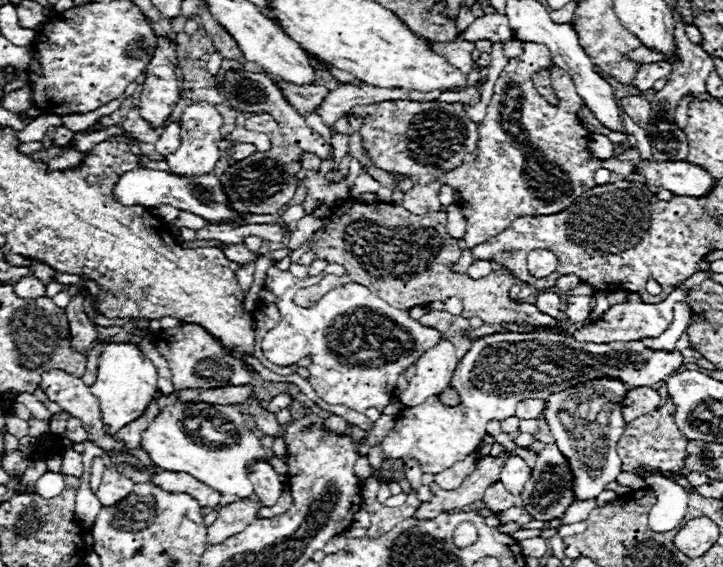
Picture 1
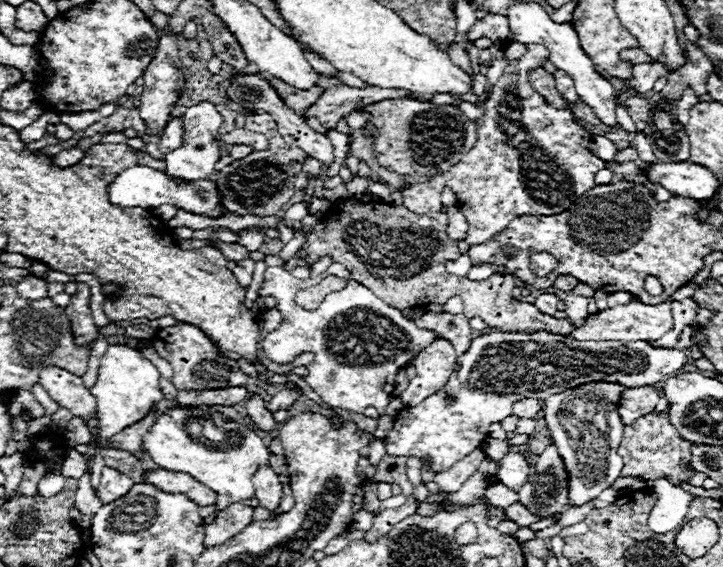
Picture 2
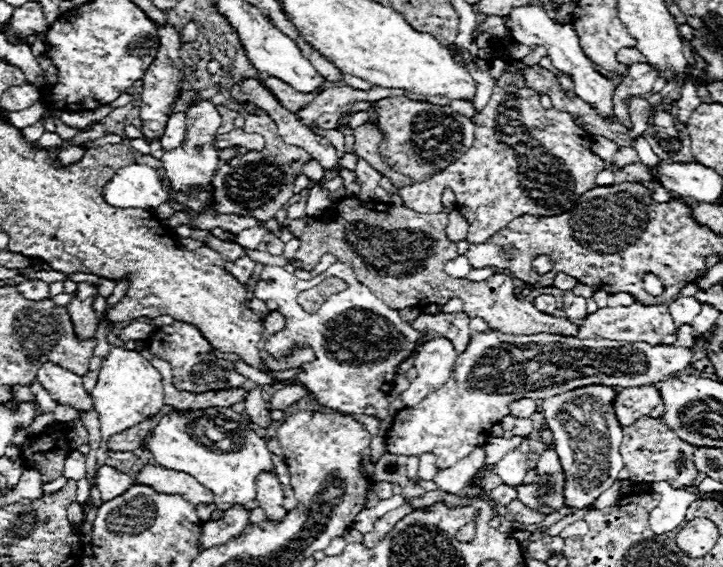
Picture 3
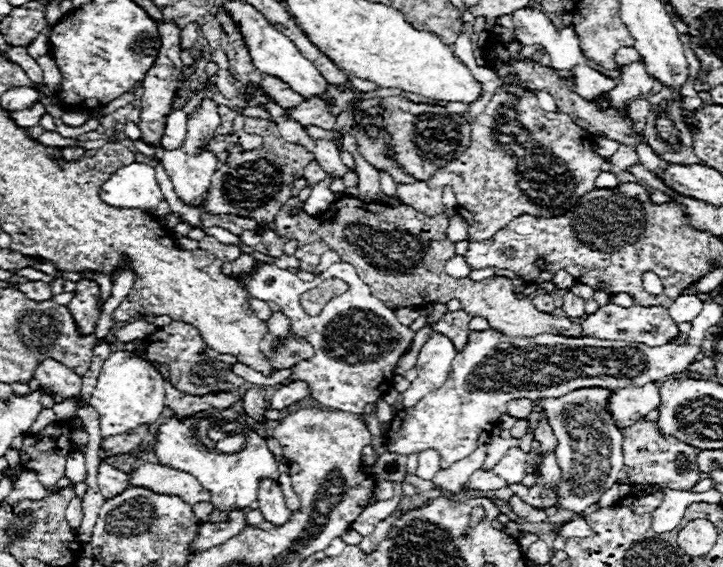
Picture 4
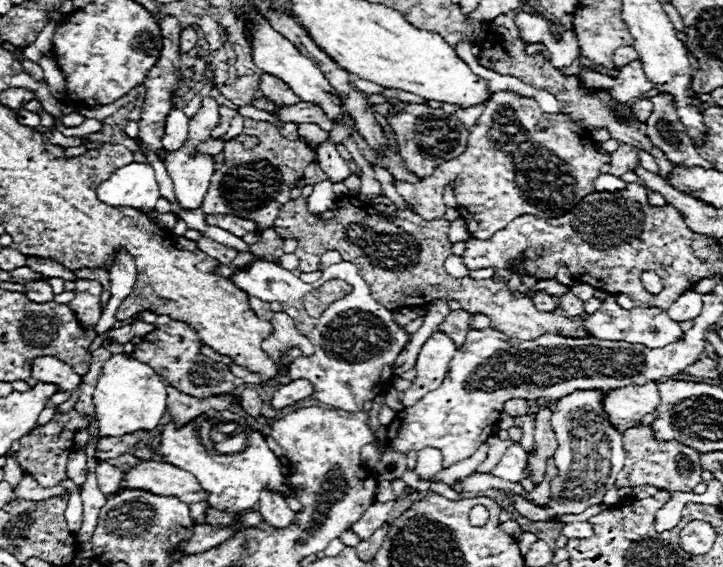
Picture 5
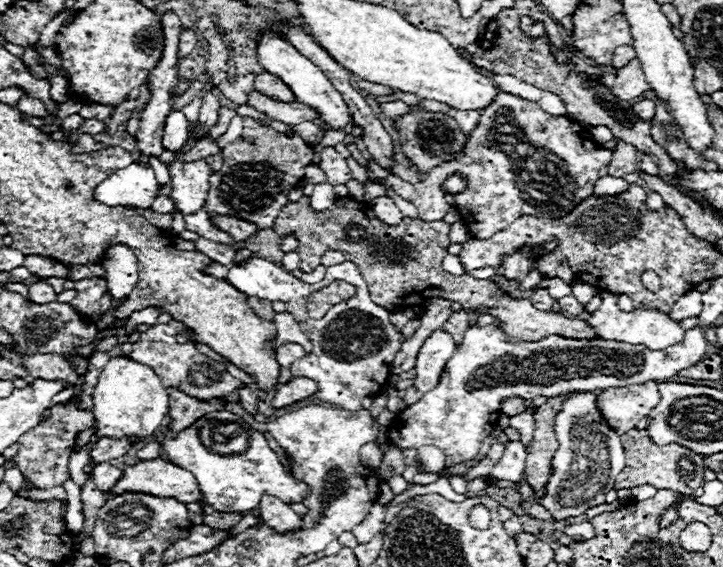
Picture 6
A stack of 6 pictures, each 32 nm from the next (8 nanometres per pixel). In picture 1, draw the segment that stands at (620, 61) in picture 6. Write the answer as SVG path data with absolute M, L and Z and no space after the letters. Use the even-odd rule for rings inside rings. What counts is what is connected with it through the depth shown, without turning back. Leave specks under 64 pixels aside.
M642 46L636 48L636 50L630 50L628 58L638 62L638 64L652 64L652 62L660 62L662 60L662 56L654 54L654 52L650 52L648 48L642 48Z

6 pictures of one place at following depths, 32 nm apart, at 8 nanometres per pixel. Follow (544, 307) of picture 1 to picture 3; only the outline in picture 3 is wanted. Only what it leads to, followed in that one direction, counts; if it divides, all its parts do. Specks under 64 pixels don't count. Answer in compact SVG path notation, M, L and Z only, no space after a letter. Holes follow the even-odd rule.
M550 294L536 296L536 298L534 298L534 306L536 306L538 310L542 310L542 312L550 312L550 314L554 314L554 312L558 310L558 308L556 308L556 298L550 296Z

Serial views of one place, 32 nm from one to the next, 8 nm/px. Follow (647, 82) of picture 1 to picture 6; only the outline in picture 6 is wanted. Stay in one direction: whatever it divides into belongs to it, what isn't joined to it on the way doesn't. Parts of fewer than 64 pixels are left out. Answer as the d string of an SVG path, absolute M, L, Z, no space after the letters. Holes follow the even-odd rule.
M630 60L624 68L618 68L618 78L612 86L612 92L620 100L632 100L638 98L642 90L650 90L650 86L644 80L644 72L640 68L640 60Z

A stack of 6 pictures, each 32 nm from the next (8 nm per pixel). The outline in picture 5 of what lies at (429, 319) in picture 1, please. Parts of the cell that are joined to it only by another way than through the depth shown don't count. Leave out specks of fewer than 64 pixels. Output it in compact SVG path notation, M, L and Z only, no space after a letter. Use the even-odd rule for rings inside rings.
M456 310L456 312L450 312L448 316L446 316L446 320L440 324L440 332L446 332L452 340L454 340L454 344L460 348L462 346L462 340L466 338L466 332L468 332L468 328L470 328L470 314L468 312L464 312L464 310Z

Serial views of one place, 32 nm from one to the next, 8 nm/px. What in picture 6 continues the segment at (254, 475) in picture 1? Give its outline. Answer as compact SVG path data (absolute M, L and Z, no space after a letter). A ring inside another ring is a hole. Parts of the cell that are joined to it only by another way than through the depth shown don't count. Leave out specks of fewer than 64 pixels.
M262 496L260 514L262 514L262 522L278 534L294 532L294 530L302 528L300 516L290 506L282 504L282 500L278 500L274 496Z

